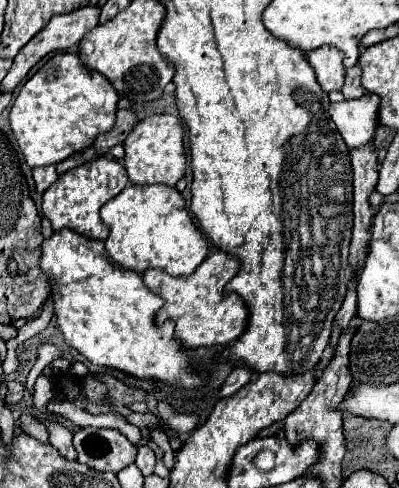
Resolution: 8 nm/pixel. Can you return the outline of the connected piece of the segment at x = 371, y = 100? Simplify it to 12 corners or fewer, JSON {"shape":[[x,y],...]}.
{"shape":[[380,97],[330,103],[330,117],[350,149],[372,141]]}

